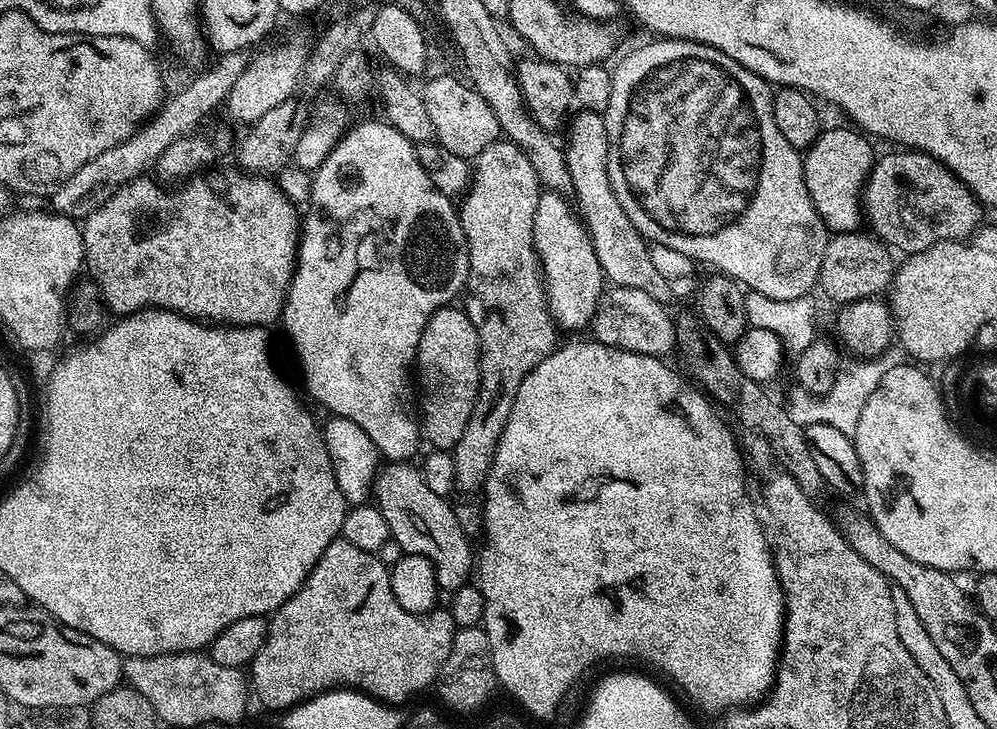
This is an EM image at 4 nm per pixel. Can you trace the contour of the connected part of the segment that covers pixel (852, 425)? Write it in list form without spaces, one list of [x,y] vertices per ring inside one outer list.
[[[889,350],[875,358],[857,359],[852,362],[856,364],[850,365],[849,368],[847,365],[837,376],[834,386],[830,386],[830,390],[825,396],[812,396],[806,390],[793,387],[792,393],[786,400],[790,418],[802,429],[814,426],[818,422],[826,422],[826,426],[834,426],[842,434],[855,437],[858,418],[862,418],[862,406],[866,406],[866,398],[870,398],[870,394],[874,394],[874,390],[878,390],[878,382],[882,382],[886,370],[890,370],[898,363],[898,356],[895,356],[894,352]]]

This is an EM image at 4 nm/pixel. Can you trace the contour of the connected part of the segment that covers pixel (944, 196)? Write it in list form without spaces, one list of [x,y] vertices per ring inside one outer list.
[[[892,151],[873,163],[862,193],[867,227],[889,248],[900,254],[921,252],[943,240],[966,240],[981,227],[980,201],[945,164],[927,152]]]

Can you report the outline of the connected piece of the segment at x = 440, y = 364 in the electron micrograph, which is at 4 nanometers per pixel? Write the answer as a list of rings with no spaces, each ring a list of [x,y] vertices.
[[[463,307],[440,308],[432,315],[430,322],[426,322],[416,347],[414,368],[418,373],[418,412],[422,417],[423,439],[427,443],[429,440],[433,449],[451,450],[455,448],[458,438],[462,438],[466,422],[470,422],[474,402],[480,397],[480,339],[478,330],[474,330],[474,322],[470,322]]]

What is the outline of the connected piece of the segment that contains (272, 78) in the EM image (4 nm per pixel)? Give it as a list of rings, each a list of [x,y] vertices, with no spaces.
[[[284,40],[273,48],[254,56],[238,82],[231,87],[226,101],[228,116],[243,126],[251,126],[262,114],[270,114],[283,109],[295,97],[300,87],[300,77],[304,74],[304,64],[310,51],[309,41]]]

